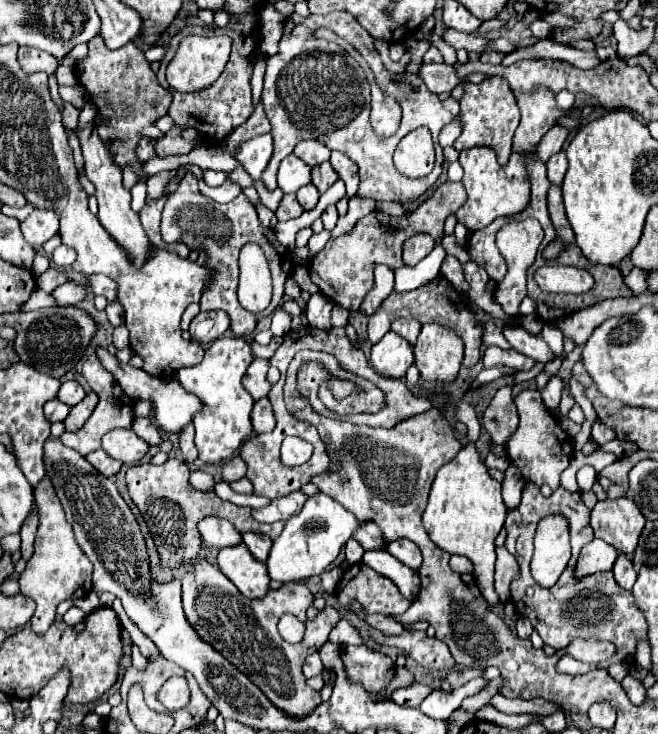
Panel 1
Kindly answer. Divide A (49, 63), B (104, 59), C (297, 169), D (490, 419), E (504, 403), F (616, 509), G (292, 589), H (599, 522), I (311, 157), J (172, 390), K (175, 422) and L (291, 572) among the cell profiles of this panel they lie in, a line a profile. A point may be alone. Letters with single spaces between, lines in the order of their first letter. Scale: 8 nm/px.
A
B
C
D E
F H
G
I
J K
L

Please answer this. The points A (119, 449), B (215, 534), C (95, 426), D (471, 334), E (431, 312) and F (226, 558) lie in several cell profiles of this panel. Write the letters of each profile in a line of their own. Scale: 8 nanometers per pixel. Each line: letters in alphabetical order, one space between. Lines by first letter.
A
B
C
D E
F

